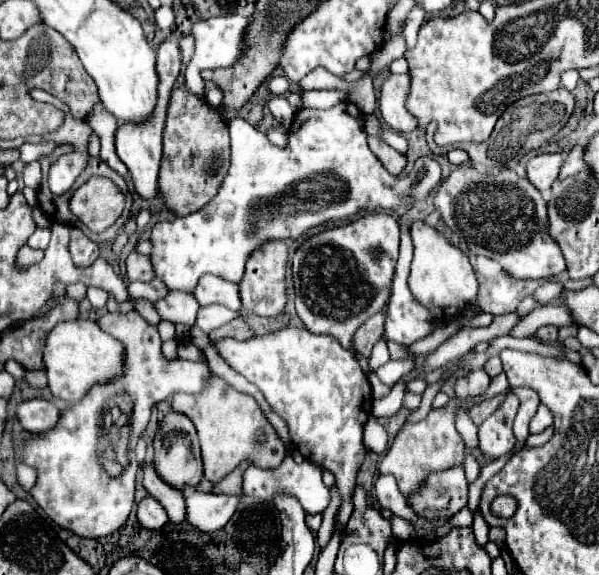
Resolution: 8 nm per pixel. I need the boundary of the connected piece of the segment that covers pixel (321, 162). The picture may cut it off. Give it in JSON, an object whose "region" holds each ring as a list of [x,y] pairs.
{"region":[[[349,101],[325,111],[299,109],[291,123],[289,141],[285,147],[269,143],[265,133],[257,131],[239,115],[229,117],[227,125],[231,131],[231,167],[217,197],[203,209],[169,223],[163,221],[151,231],[151,261],[157,277],[165,281],[171,291],[191,293],[199,283],[199,277],[207,273],[223,277],[231,283],[239,283],[247,257],[259,249],[263,241],[303,241],[311,229],[321,227],[327,221],[351,217],[359,211],[397,209],[403,205],[409,207],[417,201],[425,201],[425,197],[441,183],[441,165],[431,157],[419,157],[413,171],[405,177],[393,177],[389,171],[385,171],[381,161],[371,153],[367,145],[365,125],[357,105]]]}

